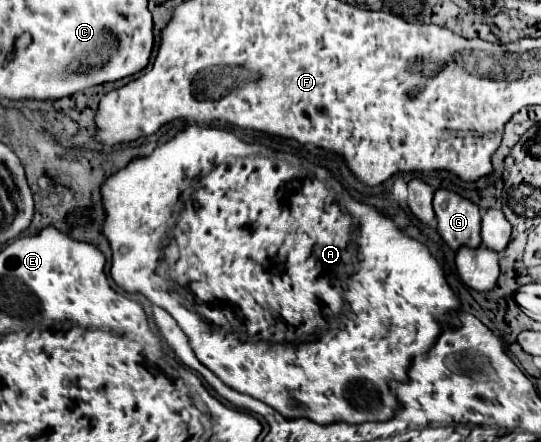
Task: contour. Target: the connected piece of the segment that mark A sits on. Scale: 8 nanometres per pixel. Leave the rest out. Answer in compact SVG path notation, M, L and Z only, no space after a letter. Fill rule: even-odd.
M186 127L174 139L160 145L150 157L134 159L134 161L128 163L128 167L114 173L102 185L102 201L104 201L104 209L106 209L106 223L102 227L102 233L106 235L106 239L110 241L110 247L112 247L112 267L109 275L106 275L108 281L114 289L115 285L118 285L119 288L116 288L116 291L122 293L122 295L128 295L126 292L128 291L131 295L134 294L136 301L143 301L146 298L152 301L154 305L160 305L166 311L170 311L172 317L180 323L182 331L190 337L190 345L192 345L196 357L208 369L212 369L228 387L234 387L238 393L246 393L246 395L252 395L252 397L264 401L266 405L280 411L284 417L288 417L288 419L306 417L306 419L322 423L322 425L334 423L334 421L346 421L346 423L386 421L386 419L392 417L394 407L396 407L396 399L392 397L392 393L388 389L388 383L408 379L406 371L408 371L410 361L416 355L428 353L430 347L434 345L436 337L442 331L440 325L436 323L436 317L442 317L446 311L450 313L450 311L460 309L460 301L454 295L454 291L450 289L450 285L446 283L444 271L438 265L438 261L430 255L428 247L424 247L422 243L418 243L418 241L410 239L408 235L404 235L392 223L392 219L380 215L374 207L366 207L365 204L355 201L354 198L353 200L343 198L341 196L343 193L342 185L325 167L309 162L310 170L305 165L305 172L307 172L307 176L314 177L314 179L290 187L290 179L294 177L294 167L290 167L288 163L282 163L282 161L266 159L266 157L247 157L260 154L267 155L268 153L270 151L267 150L267 147L256 143L247 144L241 141L232 131L206 129L206 127ZM235 159L238 159L238 161L234 165L226 165L226 163ZM328 190L333 193L334 201L347 213L344 213L330 199ZM186 191L188 191L188 195L194 197L194 205L188 205L188 209L182 211L176 227L172 227L172 235L170 235L168 245L164 249L164 219L172 217L172 213L184 201ZM348 213L358 223L358 247L360 249L356 247L356 227L354 227L352 217ZM234 315L240 317L240 321L244 319L244 325L248 321L264 321L266 325L272 325L272 329L276 331L272 337L276 341L262 341L260 343L260 339L246 339L238 331L232 331L232 329L236 329Z

